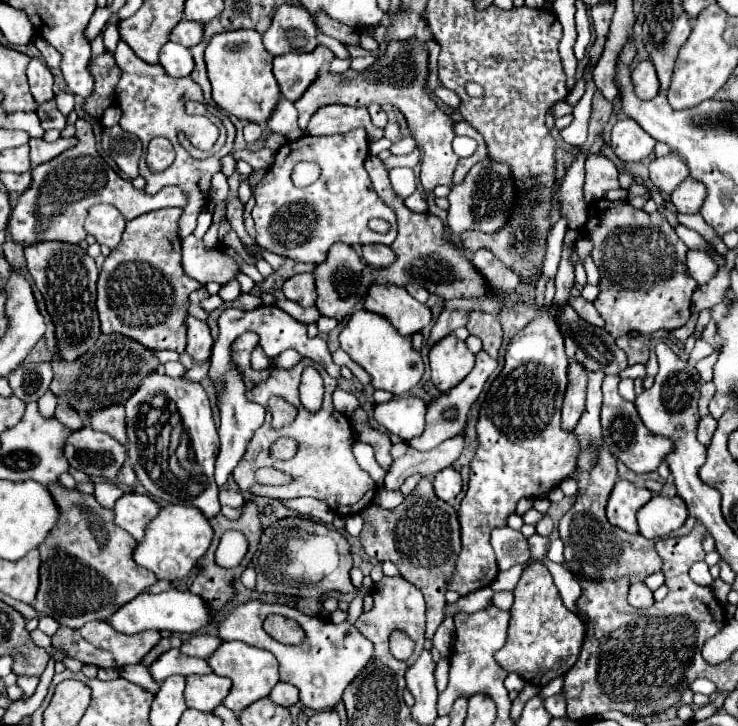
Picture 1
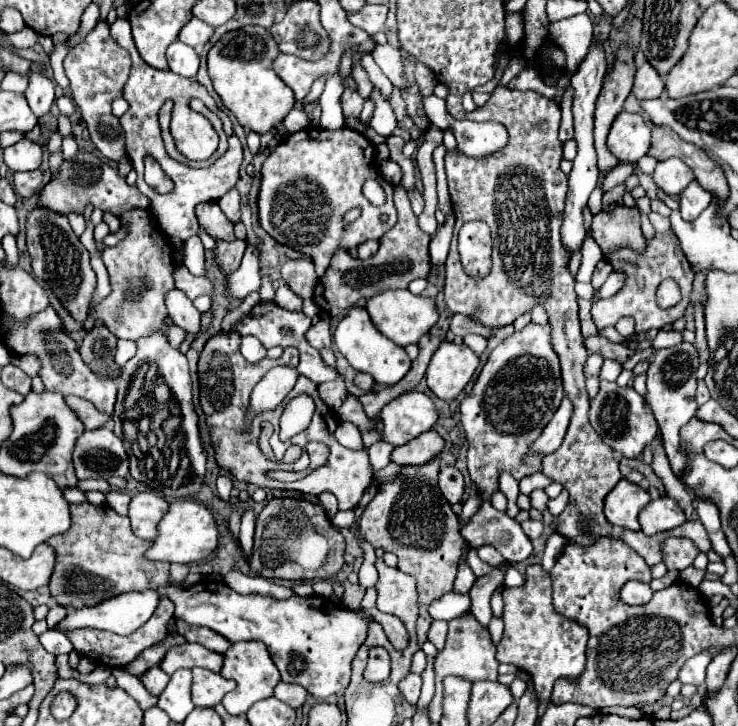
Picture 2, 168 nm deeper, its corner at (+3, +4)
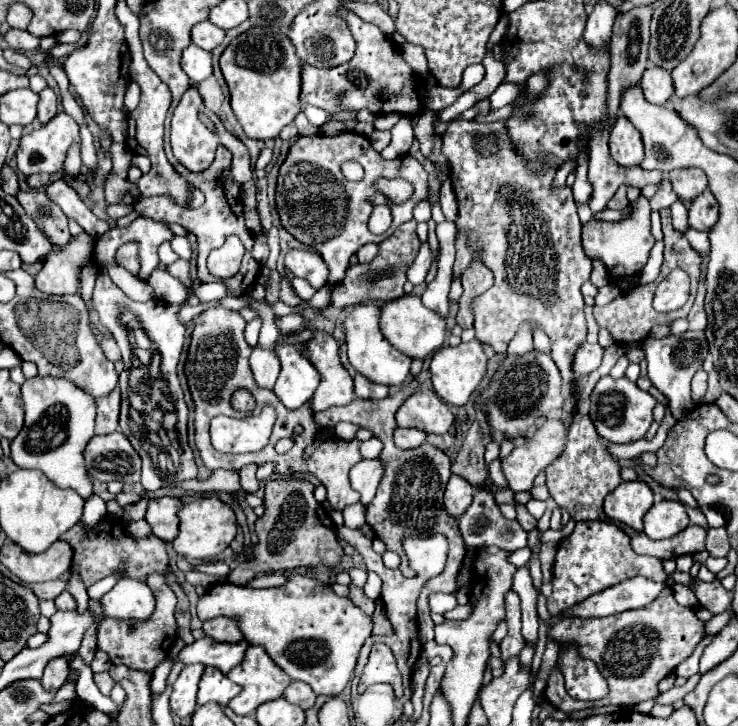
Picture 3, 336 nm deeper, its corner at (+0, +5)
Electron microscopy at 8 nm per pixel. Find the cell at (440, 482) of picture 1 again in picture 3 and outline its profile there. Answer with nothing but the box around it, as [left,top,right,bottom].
[444,474,474,518]

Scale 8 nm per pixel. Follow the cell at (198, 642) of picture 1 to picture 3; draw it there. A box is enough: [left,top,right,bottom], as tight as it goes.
[202,618,242,644]

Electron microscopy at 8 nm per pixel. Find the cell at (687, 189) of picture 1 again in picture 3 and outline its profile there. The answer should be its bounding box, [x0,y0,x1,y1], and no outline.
[688,190,718,232]

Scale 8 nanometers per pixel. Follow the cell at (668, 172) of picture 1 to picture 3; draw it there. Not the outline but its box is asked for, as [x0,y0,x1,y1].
[668,168,708,200]

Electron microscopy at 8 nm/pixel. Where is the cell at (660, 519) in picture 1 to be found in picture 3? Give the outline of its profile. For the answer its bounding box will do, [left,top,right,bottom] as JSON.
[644,500,690,540]

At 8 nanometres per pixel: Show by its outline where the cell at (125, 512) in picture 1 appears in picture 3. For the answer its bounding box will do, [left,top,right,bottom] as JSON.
[146,496,182,542]

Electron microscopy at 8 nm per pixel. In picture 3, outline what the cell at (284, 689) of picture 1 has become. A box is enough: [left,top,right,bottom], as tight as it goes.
[284,682,316,710]

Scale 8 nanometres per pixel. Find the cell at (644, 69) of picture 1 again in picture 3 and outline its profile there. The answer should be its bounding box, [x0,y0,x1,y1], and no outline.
[640,68,674,106]

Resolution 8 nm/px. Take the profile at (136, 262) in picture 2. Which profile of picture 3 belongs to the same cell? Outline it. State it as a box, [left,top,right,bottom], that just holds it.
[116,242,140,274]

